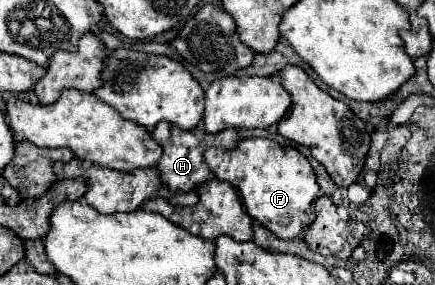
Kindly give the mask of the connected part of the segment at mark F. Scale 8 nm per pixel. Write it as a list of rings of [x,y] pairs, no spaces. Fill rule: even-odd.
[[[248,138],[242,140],[242,156],[240,160],[232,154],[238,154],[240,148],[234,152],[226,152],[220,148],[208,148],[204,158],[210,164],[216,178],[230,182],[242,196],[242,202],[250,214],[252,220],[268,228],[272,234],[276,234],[282,240],[294,240],[304,234],[304,228],[308,228],[314,218],[314,202],[320,194],[320,186],[316,182],[314,168],[292,146],[278,146],[276,142],[268,138]]]

